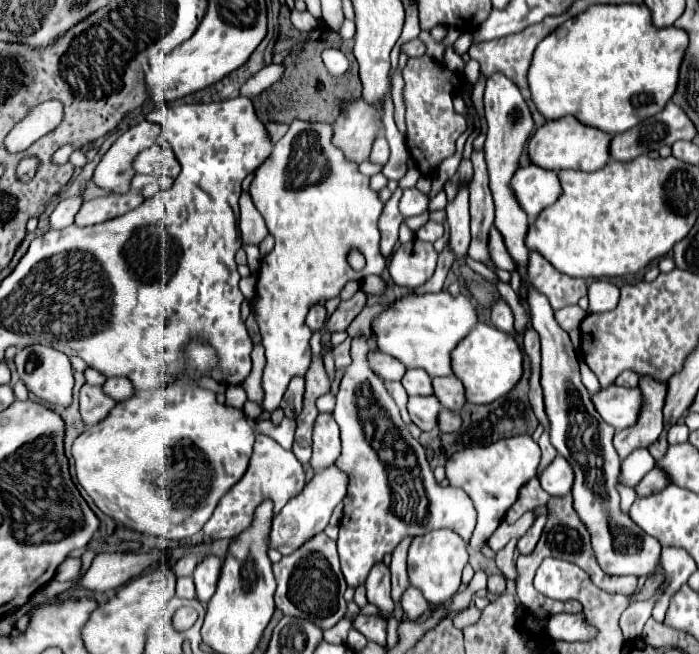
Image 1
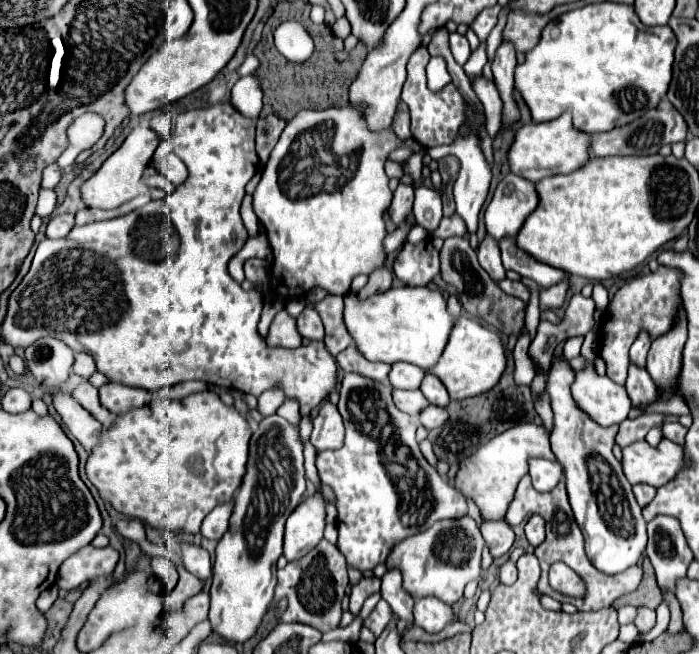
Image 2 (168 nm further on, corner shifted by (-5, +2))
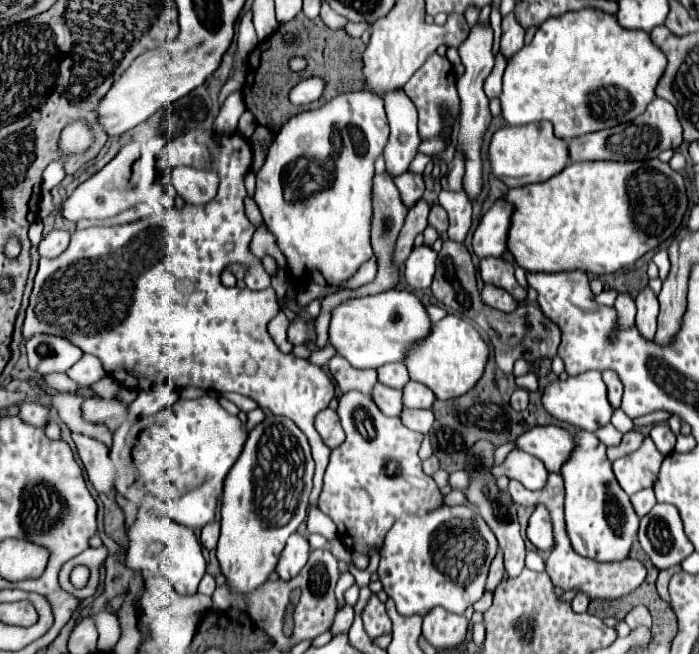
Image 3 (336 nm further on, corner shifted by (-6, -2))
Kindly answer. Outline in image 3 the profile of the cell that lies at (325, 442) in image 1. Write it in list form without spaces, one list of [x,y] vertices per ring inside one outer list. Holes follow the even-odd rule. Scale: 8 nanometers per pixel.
[[[323,409],[317,417],[315,417],[315,429],[321,435],[323,443],[329,449],[339,447],[345,441],[345,433],[339,421],[339,415],[333,409]]]

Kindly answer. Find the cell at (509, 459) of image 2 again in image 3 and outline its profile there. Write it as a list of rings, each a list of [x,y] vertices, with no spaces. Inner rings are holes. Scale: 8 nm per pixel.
[[[537,425],[515,439],[515,449],[535,453],[537,457],[543,455],[545,467],[551,473],[559,473],[565,457],[569,457],[569,451],[573,449],[573,437],[557,425]]]

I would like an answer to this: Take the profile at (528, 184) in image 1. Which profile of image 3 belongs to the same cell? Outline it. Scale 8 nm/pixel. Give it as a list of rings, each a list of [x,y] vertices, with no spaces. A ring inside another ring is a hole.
[[[499,197],[493,207],[481,217],[479,227],[473,233],[473,251],[479,257],[501,257],[501,253],[507,249],[513,209],[515,207],[505,197]]]

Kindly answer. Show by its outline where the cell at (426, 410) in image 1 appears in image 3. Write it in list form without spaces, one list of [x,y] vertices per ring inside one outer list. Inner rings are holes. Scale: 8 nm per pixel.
[[[377,383],[377,387],[373,389],[373,399],[377,399],[377,407],[381,407],[381,411],[385,411],[385,415],[389,417],[399,417],[403,411],[403,393],[391,387],[383,387],[383,383]]]

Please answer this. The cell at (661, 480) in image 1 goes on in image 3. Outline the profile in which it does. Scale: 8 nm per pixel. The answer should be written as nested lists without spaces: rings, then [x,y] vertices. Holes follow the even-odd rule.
[[[641,489],[639,493],[635,493],[635,495],[631,497],[631,503],[633,503],[637,515],[643,517],[643,515],[647,515],[647,513],[651,511],[651,507],[653,507],[657,501],[655,501],[655,495],[653,495],[653,489]]]

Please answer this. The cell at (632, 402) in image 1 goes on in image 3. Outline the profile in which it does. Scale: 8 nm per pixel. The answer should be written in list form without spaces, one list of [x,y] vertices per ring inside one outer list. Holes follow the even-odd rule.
[[[585,371],[581,375],[569,377],[567,381],[553,381],[541,397],[545,409],[559,421],[565,421],[573,427],[585,429],[585,431],[597,431],[605,425],[611,423],[611,415],[613,415],[613,407],[609,403],[607,397],[607,385],[601,379],[601,373],[597,371]]]

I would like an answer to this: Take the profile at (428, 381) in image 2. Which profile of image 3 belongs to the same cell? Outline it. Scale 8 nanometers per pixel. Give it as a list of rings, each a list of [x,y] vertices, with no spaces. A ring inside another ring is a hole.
[[[409,381],[403,387],[403,399],[405,399],[405,407],[419,407],[419,409],[431,409],[435,403],[435,395],[429,387],[417,383],[417,381]]]

